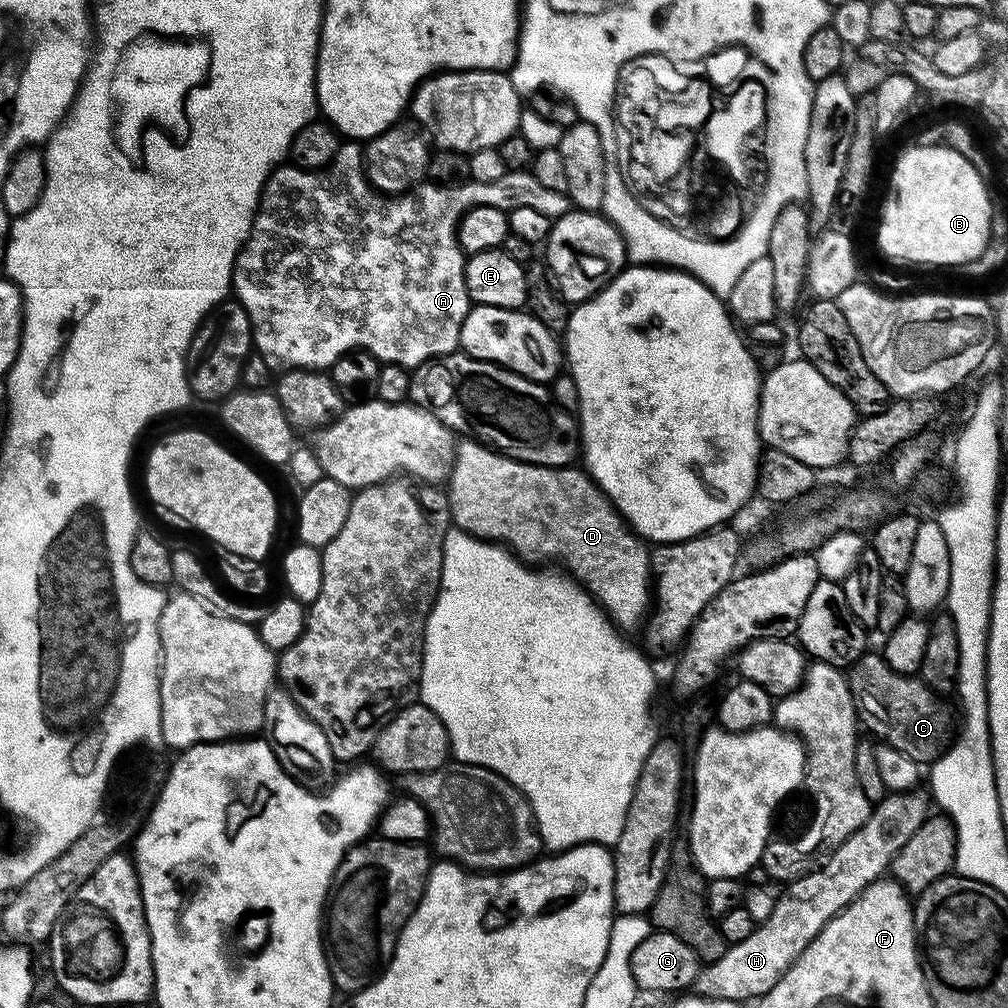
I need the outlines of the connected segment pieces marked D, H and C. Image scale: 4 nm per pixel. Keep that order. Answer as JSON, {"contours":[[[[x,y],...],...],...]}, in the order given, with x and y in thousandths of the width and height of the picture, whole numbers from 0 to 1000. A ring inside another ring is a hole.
{"contours":[[[[468,435],[457,436],[451,441],[448,468],[442,477],[448,520],[476,536],[503,542],[525,562],[539,561],[544,558],[540,556],[544,555],[553,556],[560,560],[556,561],[559,566],[599,604],[612,624],[634,624],[640,618],[649,595],[649,568],[644,541],[623,523],[619,513],[611,507],[582,467],[572,464],[539,464],[537,460],[508,456],[498,448],[473,440]]],[[[913,784],[878,789],[877,793],[866,801],[857,818],[847,827],[843,827],[843,831],[839,831],[839,835],[830,839],[829,844],[818,852],[821,854],[814,859],[813,865],[803,864],[802,868],[785,874],[781,878],[782,885],[773,886],[764,911],[757,914],[750,924],[744,927],[744,931],[736,931],[736,935],[724,937],[720,946],[716,946],[716,950],[712,950],[706,956],[697,957],[696,963],[690,967],[689,987],[735,994],[746,991],[749,993],[759,988],[778,969],[778,963],[798,945],[803,935],[817,922],[819,915],[826,913],[845,892],[855,887],[855,883],[859,883],[861,877],[874,872],[884,862],[885,853],[899,839],[899,835],[903,835],[907,825],[916,819],[917,814],[923,810],[923,804],[921,804],[923,794],[918,787],[917,790]]],[[[862,645],[857,648],[851,657],[847,657],[845,662],[840,664],[841,680],[843,688],[849,697],[849,709],[852,717],[857,718],[866,726],[864,729],[870,735],[876,736],[880,741],[891,744],[899,748],[899,752],[907,752],[907,756],[914,760],[923,760],[938,746],[940,739],[946,734],[946,706],[937,698],[928,698],[927,688],[912,670],[896,671],[893,667],[888,667],[876,650],[872,646]]]]}

